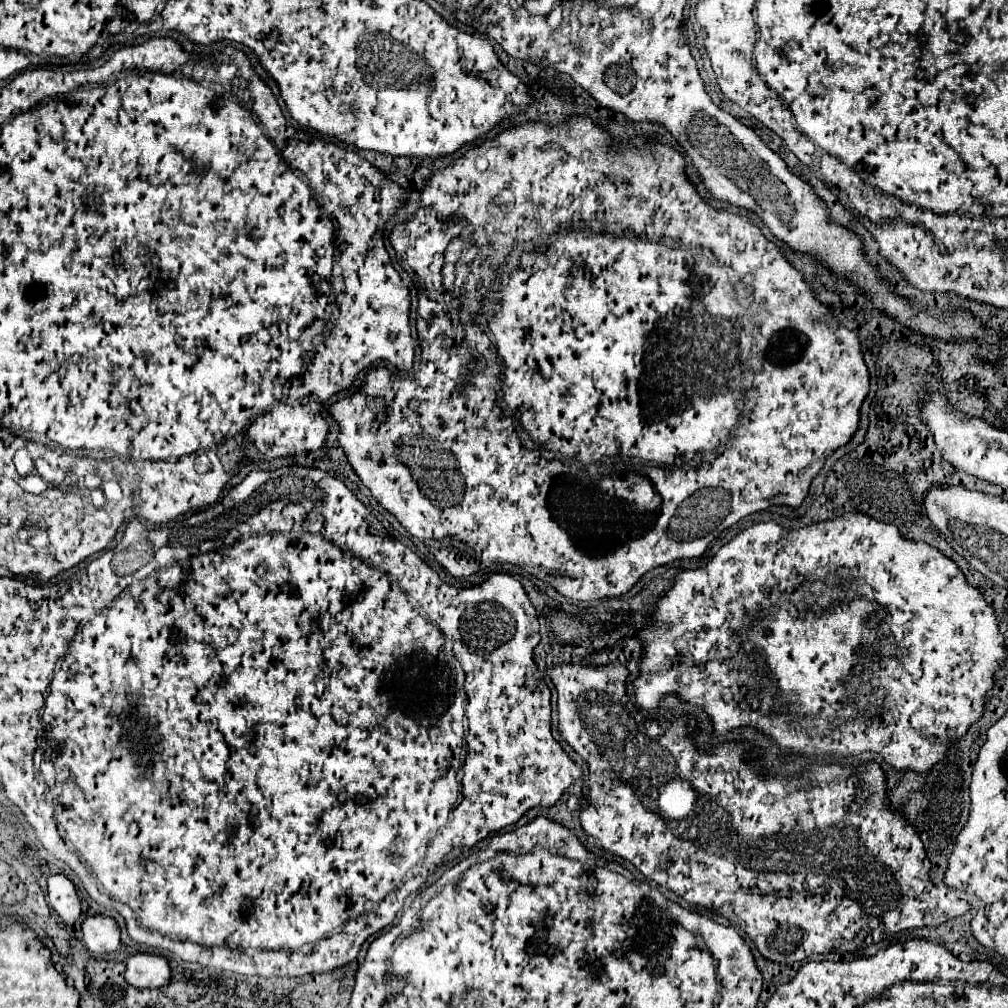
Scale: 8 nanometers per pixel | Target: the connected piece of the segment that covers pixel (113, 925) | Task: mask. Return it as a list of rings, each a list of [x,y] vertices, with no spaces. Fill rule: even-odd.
[[[88,916],[82,924],[86,948],[94,956],[104,956],[110,952],[118,952],[122,948],[120,942],[120,926],[110,916]]]

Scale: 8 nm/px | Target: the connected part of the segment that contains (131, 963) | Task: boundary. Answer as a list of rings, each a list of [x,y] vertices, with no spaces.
[[[134,954],[126,964],[126,982],[134,988],[162,988],[170,982],[170,966],[162,956]]]

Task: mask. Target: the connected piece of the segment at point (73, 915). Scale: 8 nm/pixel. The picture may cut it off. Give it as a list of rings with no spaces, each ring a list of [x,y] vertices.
[[[56,874],[48,878],[48,902],[52,904],[52,908],[62,918],[64,924],[74,926],[78,922],[82,914],[80,900],[78,900],[74,884],[66,876]]]

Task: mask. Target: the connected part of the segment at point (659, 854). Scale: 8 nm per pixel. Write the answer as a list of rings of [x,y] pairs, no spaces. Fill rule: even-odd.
[[[564,664],[554,666],[550,670],[550,678],[558,692],[558,728],[562,738],[586,760],[590,768],[588,778],[588,794],[584,796],[584,806],[580,812],[580,822],[586,834],[596,838],[602,848],[606,848],[612,854],[618,854],[632,862],[646,878],[654,880],[660,886],[670,888],[678,896],[682,896],[690,904],[700,904],[704,908],[716,910],[720,916],[728,918],[732,924],[740,926],[746,936],[750,936],[754,942],[758,942],[758,950],[764,958],[778,962],[778,964],[794,964],[802,958],[810,958],[812,954],[824,954],[834,952],[842,944],[850,944],[858,940],[858,946],[870,946],[880,942],[892,932],[908,930],[908,928],[922,928],[922,926],[940,926],[956,916],[962,916],[970,910],[970,904],[966,900],[954,900],[940,892],[928,878],[930,862],[924,852],[924,844],[920,842],[918,834],[910,824],[906,824],[898,814],[888,810],[884,792],[886,792],[886,780],[882,778],[882,770],[878,764],[868,762],[860,768],[842,768],[836,764],[828,766],[814,766],[810,772],[806,772],[798,780],[786,780],[780,776],[764,778],[758,774],[760,766],[754,762],[744,762],[742,748],[744,744],[720,744],[718,748],[704,752],[694,748],[692,740],[688,738],[688,730],[684,726],[684,720],[676,722],[658,722],[657,719],[646,718],[626,696],[626,676],[628,670],[620,664],[608,664],[608,666],[576,666],[576,664]],[[720,846],[730,846],[732,850],[728,854],[720,854]]]

